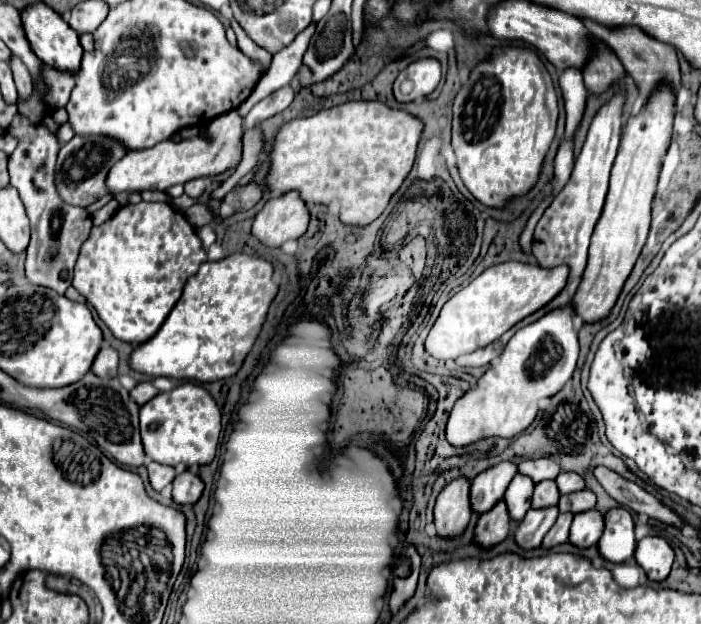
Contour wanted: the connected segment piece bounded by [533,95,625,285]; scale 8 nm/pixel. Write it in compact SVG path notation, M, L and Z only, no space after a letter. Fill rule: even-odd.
M623 95L613 97L601 111L595 115L583 151L575 161L571 183L567 183L553 203L545 209L543 217L539 219L533 235L533 255L541 267L555 267L555 265L569 265L571 275L569 283L575 285L581 279L585 265L587 265L587 249L589 239L595 229L595 223L601 217L601 209L605 203L607 187L609 187L609 173L615 161L615 153L619 147L619 129L621 129L621 107L625 103Z

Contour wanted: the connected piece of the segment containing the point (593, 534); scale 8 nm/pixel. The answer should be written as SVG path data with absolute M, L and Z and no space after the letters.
M591 509L587 513L577 513L573 517L569 543L579 549L589 549L599 541L601 533L603 533L603 515L599 511Z

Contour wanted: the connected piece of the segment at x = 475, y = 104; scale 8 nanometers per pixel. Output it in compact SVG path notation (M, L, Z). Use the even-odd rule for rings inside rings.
M495 49L493 57L479 63L453 103L453 151L459 175L469 193L485 207L505 209L509 201L525 197L537 183L557 123L557 95L541 59L529 49Z

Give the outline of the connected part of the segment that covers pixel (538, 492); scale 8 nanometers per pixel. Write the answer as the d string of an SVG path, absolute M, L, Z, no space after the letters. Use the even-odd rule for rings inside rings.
M543 481L535 485L535 493L533 493L533 507L535 509L547 509L547 507L555 507L559 503L559 489L555 485L555 481Z

